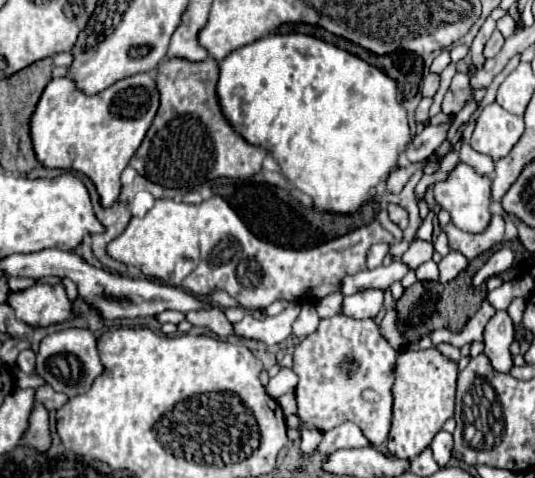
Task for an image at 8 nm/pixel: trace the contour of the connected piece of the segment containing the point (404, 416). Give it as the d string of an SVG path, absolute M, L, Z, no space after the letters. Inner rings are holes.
M402 349L396 357L394 369L394 417L388 437L388 453L398 459L414 459L422 453L442 429L446 419L454 415L458 365L432 349Z

